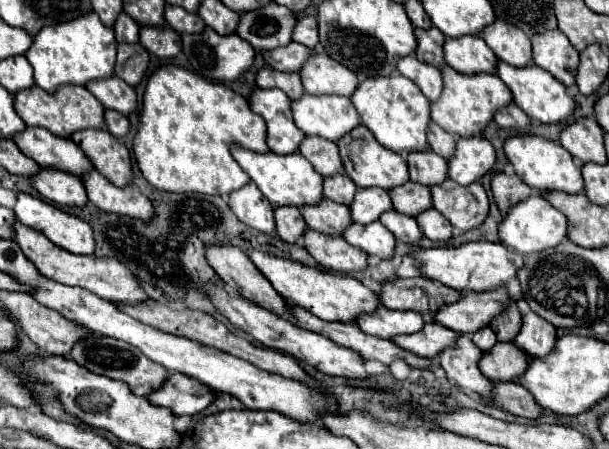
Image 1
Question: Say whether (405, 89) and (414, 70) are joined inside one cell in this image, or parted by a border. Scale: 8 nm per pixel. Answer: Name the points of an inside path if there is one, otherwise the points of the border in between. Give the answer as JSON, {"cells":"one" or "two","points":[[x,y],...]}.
{"cells":"two","points":[[397,74],[413,81],[431,102]]}

